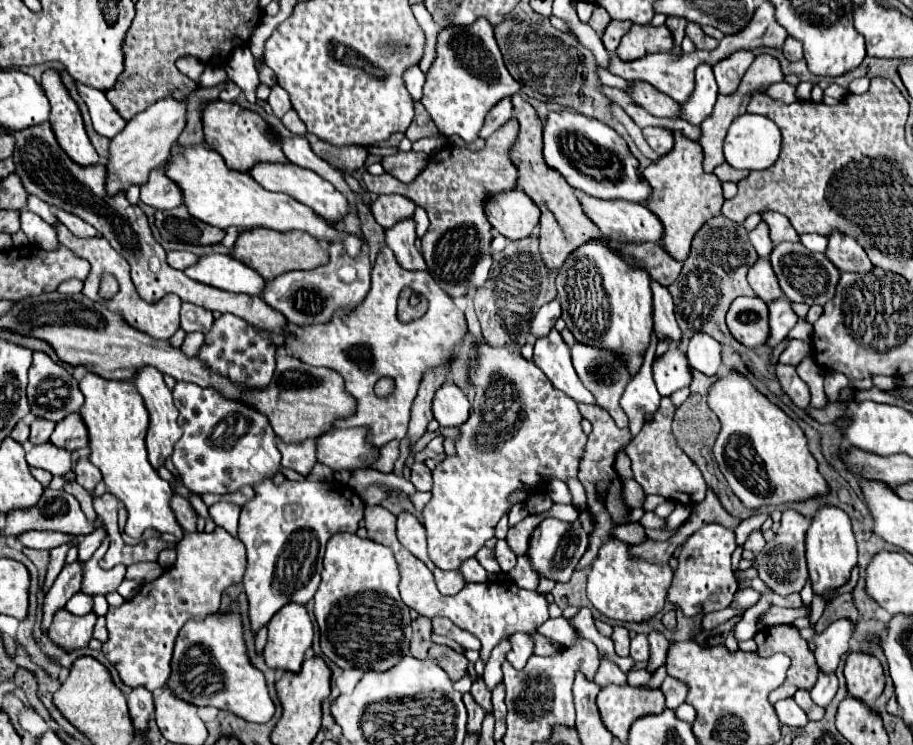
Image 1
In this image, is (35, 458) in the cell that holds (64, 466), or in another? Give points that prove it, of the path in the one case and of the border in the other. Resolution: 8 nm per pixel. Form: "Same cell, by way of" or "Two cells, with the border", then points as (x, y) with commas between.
Same cell, by way of (50, 457)

